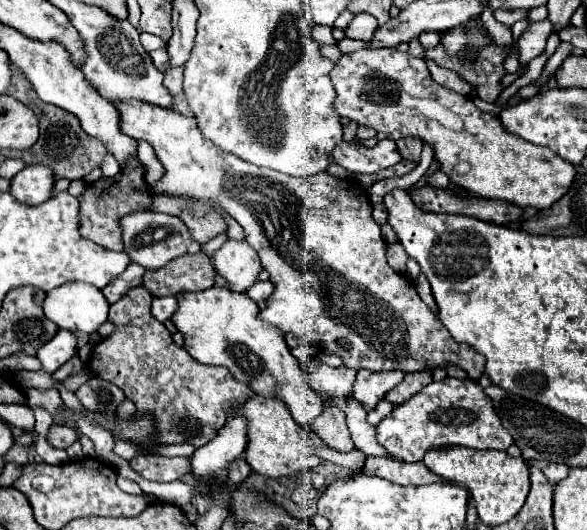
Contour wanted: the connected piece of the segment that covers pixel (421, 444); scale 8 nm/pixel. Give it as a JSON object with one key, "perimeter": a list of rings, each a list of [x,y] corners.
{"perimeter":[[[445,377],[443,381],[433,381],[431,385],[427,385],[423,391],[419,391],[415,397],[411,397],[409,401],[397,405],[393,409],[393,413],[389,417],[385,417],[379,425],[377,425],[377,441],[393,455],[401,457],[405,463],[415,463],[421,461],[425,451],[431,447],[447,447],[447,445],[463,445],[463,447],[471,447],[471,449],[499,449],[499,451],[507,451],[513,445],[513,437],[511,433],[507,433],[499,421],[499,417],[495,415],[495,411],[491,409],[491,401],[489,397],[485,397],[481,385],[477,381],[471,379],[453,379],[453,377]]]}

